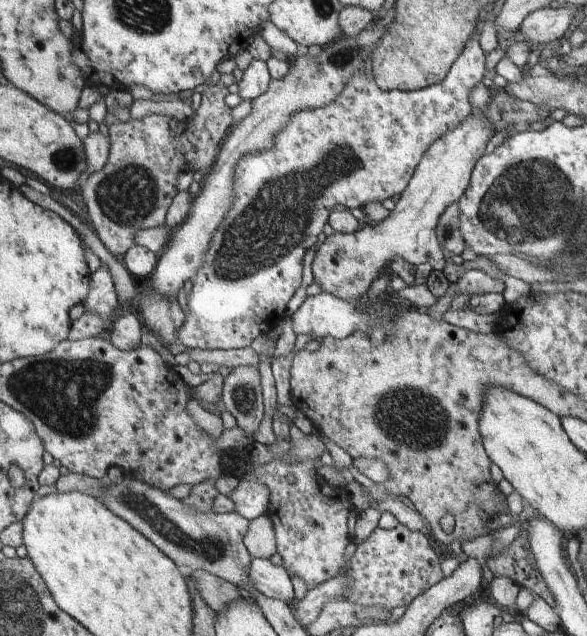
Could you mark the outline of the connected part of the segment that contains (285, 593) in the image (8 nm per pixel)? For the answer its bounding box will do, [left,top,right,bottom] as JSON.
[250,558,295,604]

